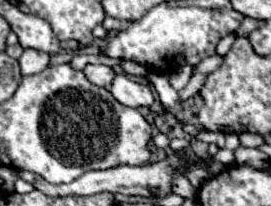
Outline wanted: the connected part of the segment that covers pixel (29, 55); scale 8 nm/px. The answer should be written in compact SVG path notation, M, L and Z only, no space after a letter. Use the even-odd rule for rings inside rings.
M25 49L23 55L19 57L19 65L21 65L21 75L35 75L49 65L49 55L35 49Z

